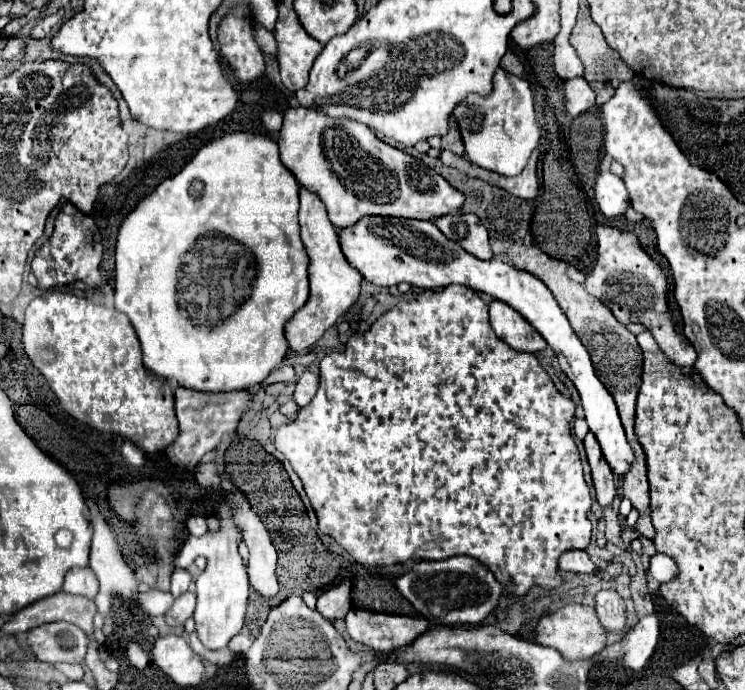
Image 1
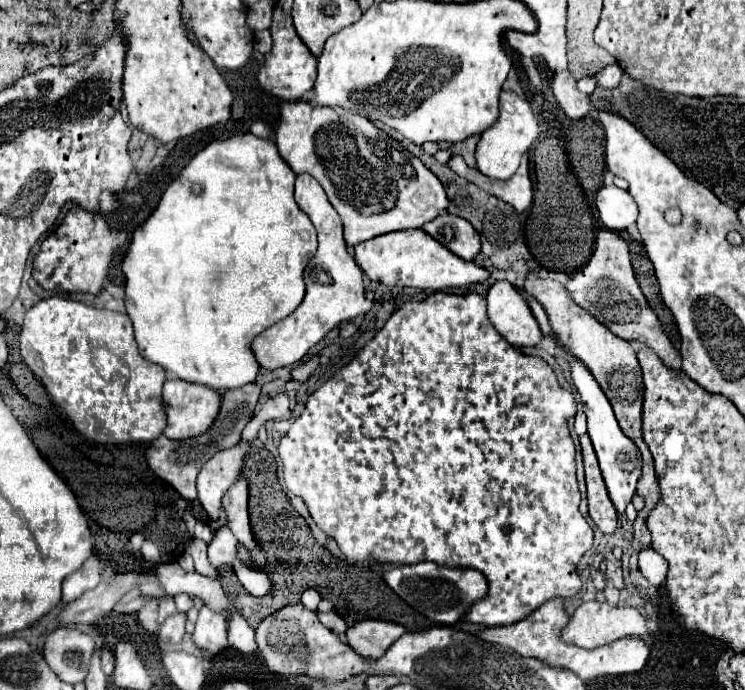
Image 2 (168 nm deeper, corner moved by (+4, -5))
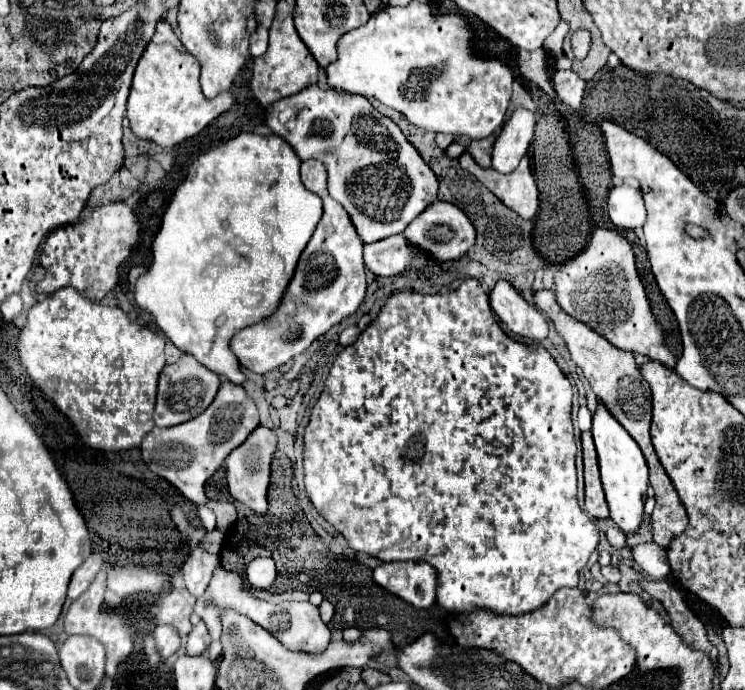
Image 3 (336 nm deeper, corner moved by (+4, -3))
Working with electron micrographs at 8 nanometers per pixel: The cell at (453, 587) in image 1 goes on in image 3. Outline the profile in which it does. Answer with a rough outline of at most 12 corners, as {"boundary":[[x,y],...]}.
{"boundary":[[380,563],[374,583],[406,603],[436,603],[436,569]]}

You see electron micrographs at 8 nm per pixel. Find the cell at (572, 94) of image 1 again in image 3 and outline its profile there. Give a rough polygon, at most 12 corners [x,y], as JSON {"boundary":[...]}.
{"boundary":[[572,69],[556,71],[552,85],[566,105],[580,109],[586,81]]}

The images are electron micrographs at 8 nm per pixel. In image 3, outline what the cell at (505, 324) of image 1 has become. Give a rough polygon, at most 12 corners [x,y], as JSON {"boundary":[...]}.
{"boundary":[[498,281],[490,305],[514,333],[532,341],[548,321],[508,281]]}

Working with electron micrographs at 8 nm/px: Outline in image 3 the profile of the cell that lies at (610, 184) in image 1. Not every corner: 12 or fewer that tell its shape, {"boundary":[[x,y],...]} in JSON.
{"boundary":[[614,185],[608,213],[616,227],[638,229],[646,221],[640,189]]}

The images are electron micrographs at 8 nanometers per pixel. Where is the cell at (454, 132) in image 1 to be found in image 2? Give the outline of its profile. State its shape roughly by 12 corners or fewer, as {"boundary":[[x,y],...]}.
{"boundary":[[478,137],[450,145],[448,151],[462,155],[468,167],[476,167],[474,147]]}

